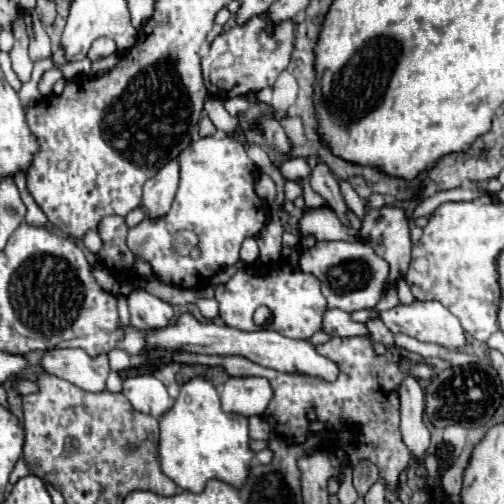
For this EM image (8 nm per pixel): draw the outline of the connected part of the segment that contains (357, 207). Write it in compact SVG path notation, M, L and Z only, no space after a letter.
M340 180L338 184L340 184L340 192L342 192L342 196L344 196L348 208L350 208L358 218L362 218L362 216L364 216L364 206L366 206L366 202L354 192L354 188L350 186L348 180Z

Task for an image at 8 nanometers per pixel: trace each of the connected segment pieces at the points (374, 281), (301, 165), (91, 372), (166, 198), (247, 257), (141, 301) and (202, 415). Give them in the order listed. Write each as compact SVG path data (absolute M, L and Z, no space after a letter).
M316 242L312 248L300 254L300 270L312 274L322 284L322 294L326 298L326 308L340 308L344 312L354 312L362 308L374 308L384 296L388 282L388 262L380 258L374 248L366 242Z
M290 158L290 160L284 160L284 164L278 164L282 176L286 180L302 180L302 178L308 178L310 176L310 164L304 160L304 158Z
M80 348L46 350L44 356L40 358L40 368L44 372L68 380L86 392L106 390L106 374L108 374L106 364L108 354L98 354L90 358Z
M170 160L164 164L164 168L158 170L156 176L146 180L144 184L144 196L142 206L146 210L146 216L160 218L168 212L174 194L178 188L178 160Z
M246 238L246 240L242 242L240 258L242 258L246 264L256 262L256 258L258 258L258 244L256 244L256 240L254 240L254 238Z
M134 288L128 296L130 308L130 322L136 330L152 330L164 328L174 320L174 310L168 302L148 294L142 288Z
M194 378L180 386L174 406L162 414L158 440L160 470L174 480L182 490L202 492L210 478L224 480L240 488L248 478L250 460L254 452L248 446L248 418L240 414L226 414L220 408L220 396L214 384L206 378Z

